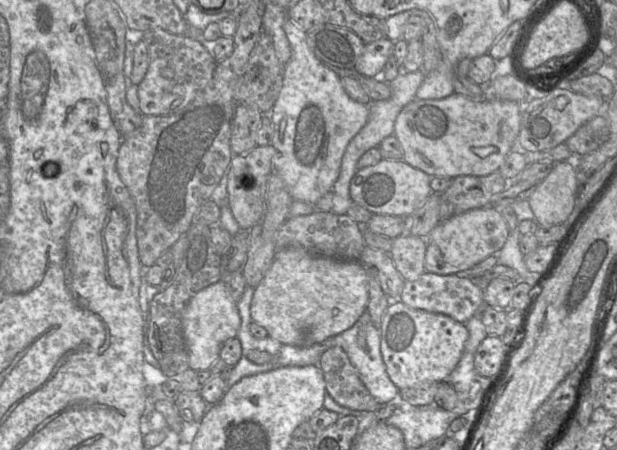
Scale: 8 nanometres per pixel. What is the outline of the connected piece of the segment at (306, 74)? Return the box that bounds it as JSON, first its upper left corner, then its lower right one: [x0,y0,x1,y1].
[270,18,369,205]

